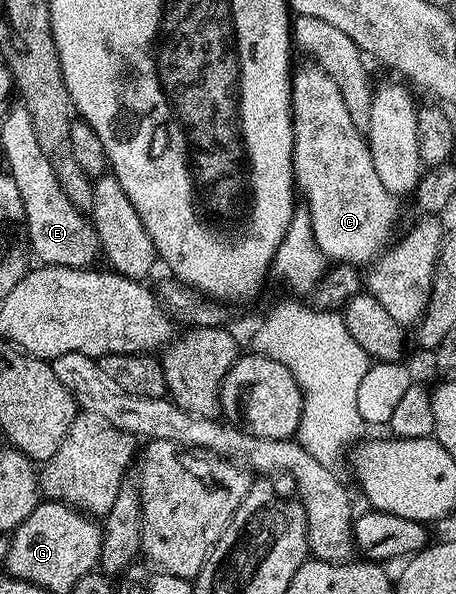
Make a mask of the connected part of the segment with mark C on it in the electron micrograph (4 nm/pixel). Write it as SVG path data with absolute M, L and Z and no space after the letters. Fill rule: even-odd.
M312 62L309 65L309 68L297 67L292 77L292 174L303 199L304 196L308 199L306 211L310 214L312 233L321 252L336 264L365 266L391 238L392 227L400 216L401 201L393 192L386 190L386 186L382 186L382 178L378 178L374 170L365 133L354 126L354 118L350 118L346 98L342 96L342 90L338 90L338 82L334 82L334 78L330 78L330 74L326 74L319 64Z

